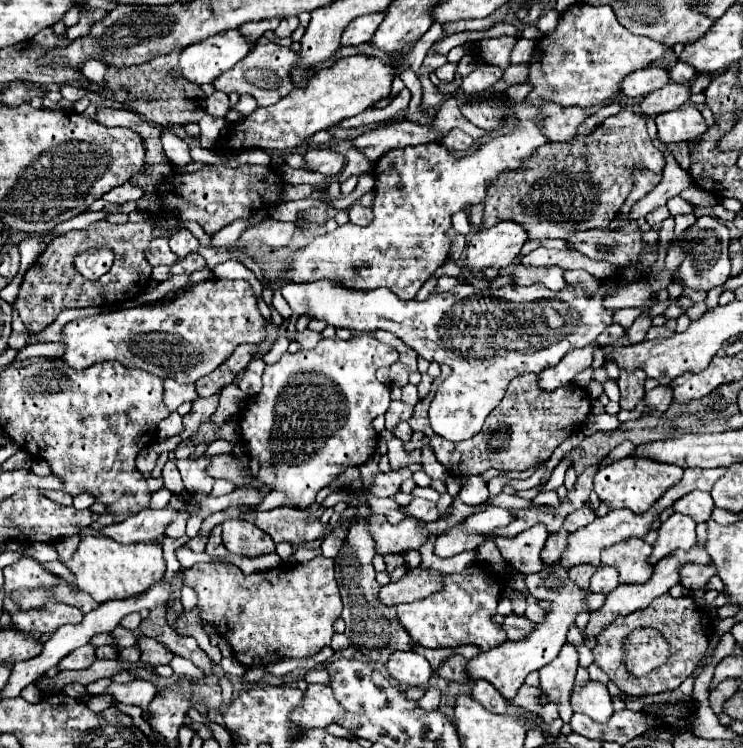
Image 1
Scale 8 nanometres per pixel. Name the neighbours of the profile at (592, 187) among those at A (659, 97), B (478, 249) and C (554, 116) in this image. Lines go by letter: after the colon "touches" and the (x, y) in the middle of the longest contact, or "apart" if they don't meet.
A: touches (640, 113)
B: touches (514, 222)
C: touches (566, 141)

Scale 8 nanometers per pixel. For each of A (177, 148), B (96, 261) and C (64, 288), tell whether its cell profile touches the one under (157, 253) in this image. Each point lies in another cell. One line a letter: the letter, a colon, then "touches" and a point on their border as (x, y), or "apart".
A: apart
B: apart
C: touches (148, 246)

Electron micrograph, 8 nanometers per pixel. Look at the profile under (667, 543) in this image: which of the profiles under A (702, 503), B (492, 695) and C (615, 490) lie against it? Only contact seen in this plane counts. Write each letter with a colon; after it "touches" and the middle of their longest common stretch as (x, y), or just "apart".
A: touches (687, 515)
B: apart
C: apart

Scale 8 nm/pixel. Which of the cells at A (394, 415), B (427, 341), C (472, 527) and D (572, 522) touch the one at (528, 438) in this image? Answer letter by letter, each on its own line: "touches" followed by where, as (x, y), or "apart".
A: touches (412, 414)
B: touches (485, 418)
C: apart
D: apart

